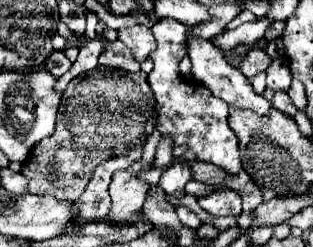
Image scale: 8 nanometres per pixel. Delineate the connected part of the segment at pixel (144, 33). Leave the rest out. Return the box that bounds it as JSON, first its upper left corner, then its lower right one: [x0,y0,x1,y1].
[118,26,156,62]

